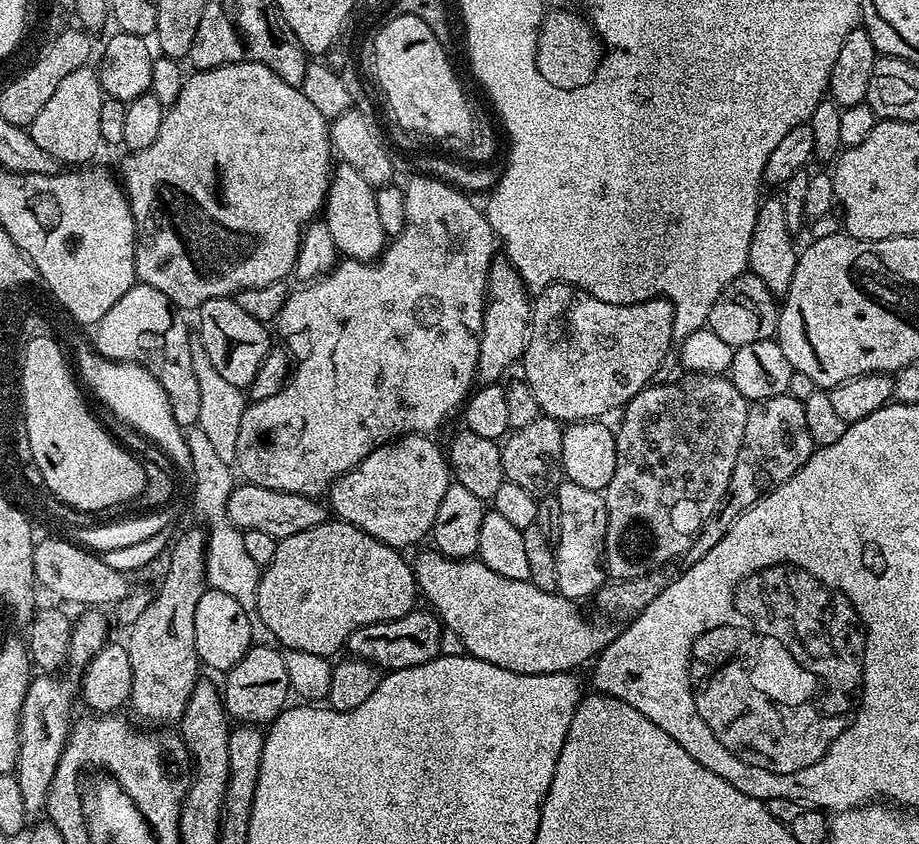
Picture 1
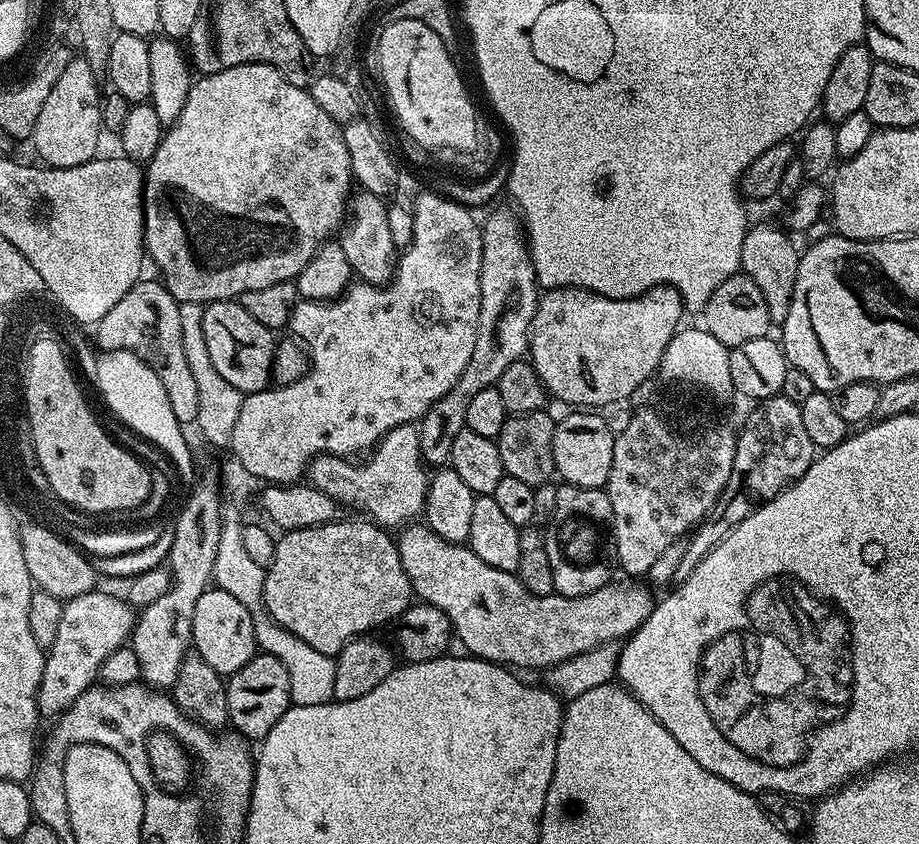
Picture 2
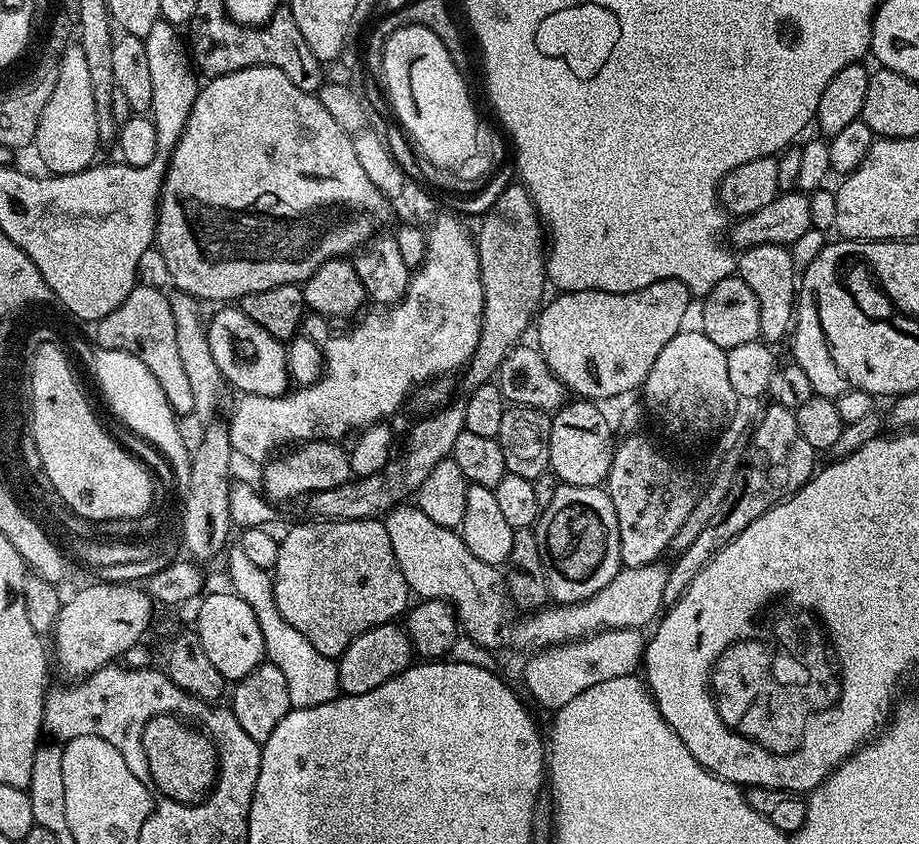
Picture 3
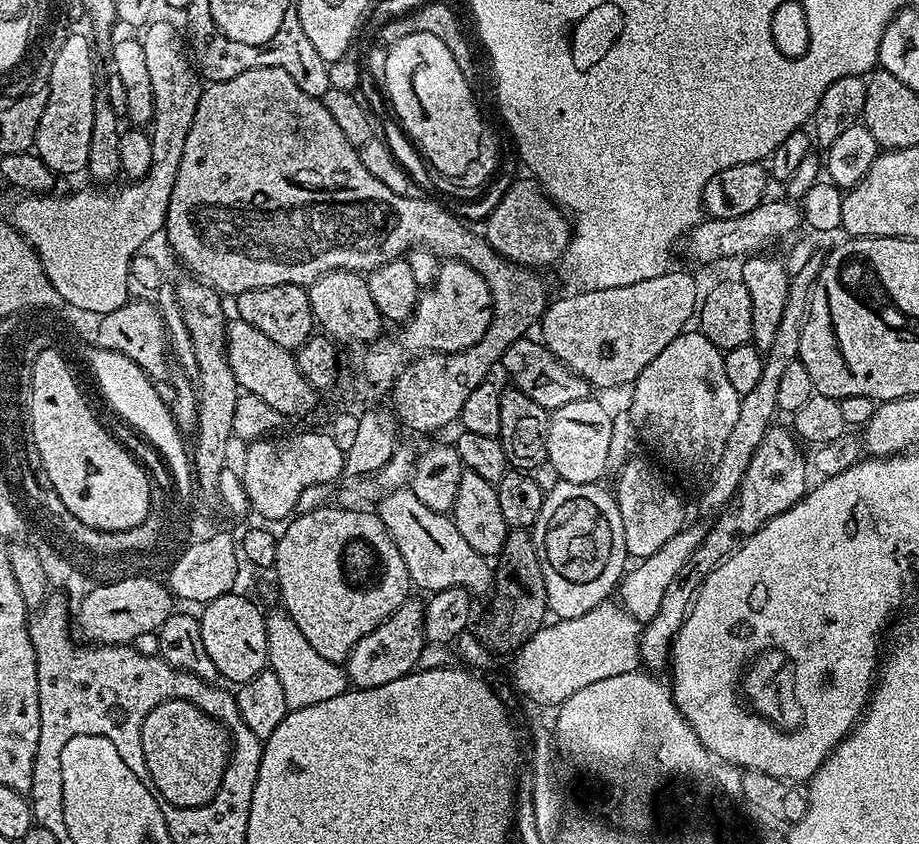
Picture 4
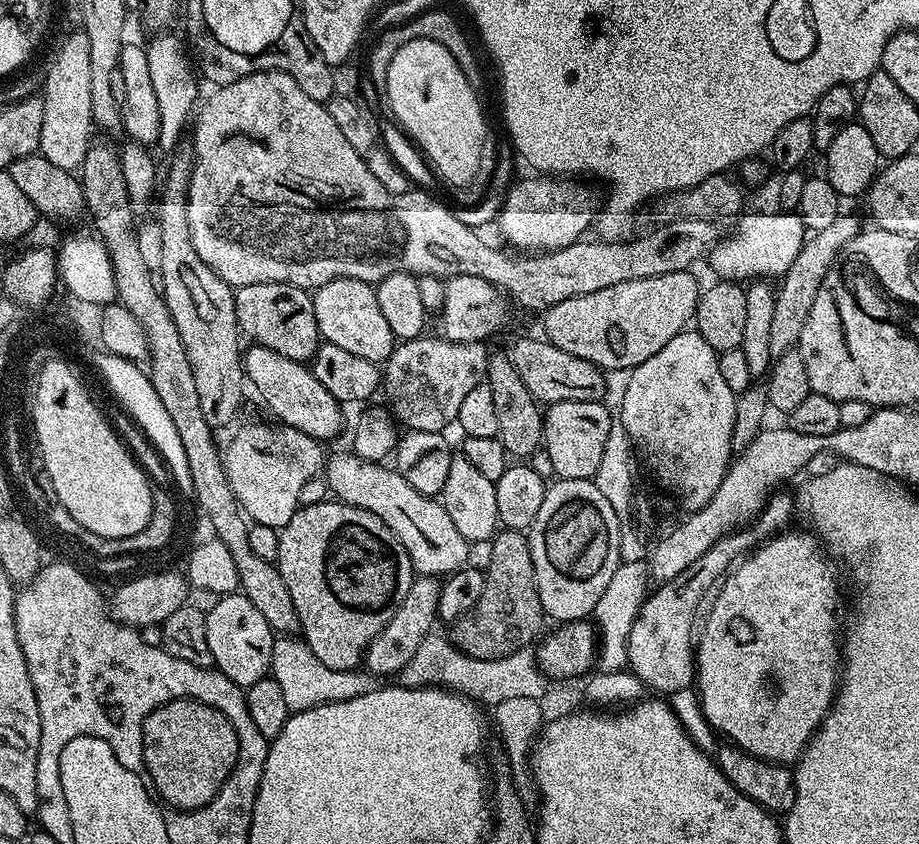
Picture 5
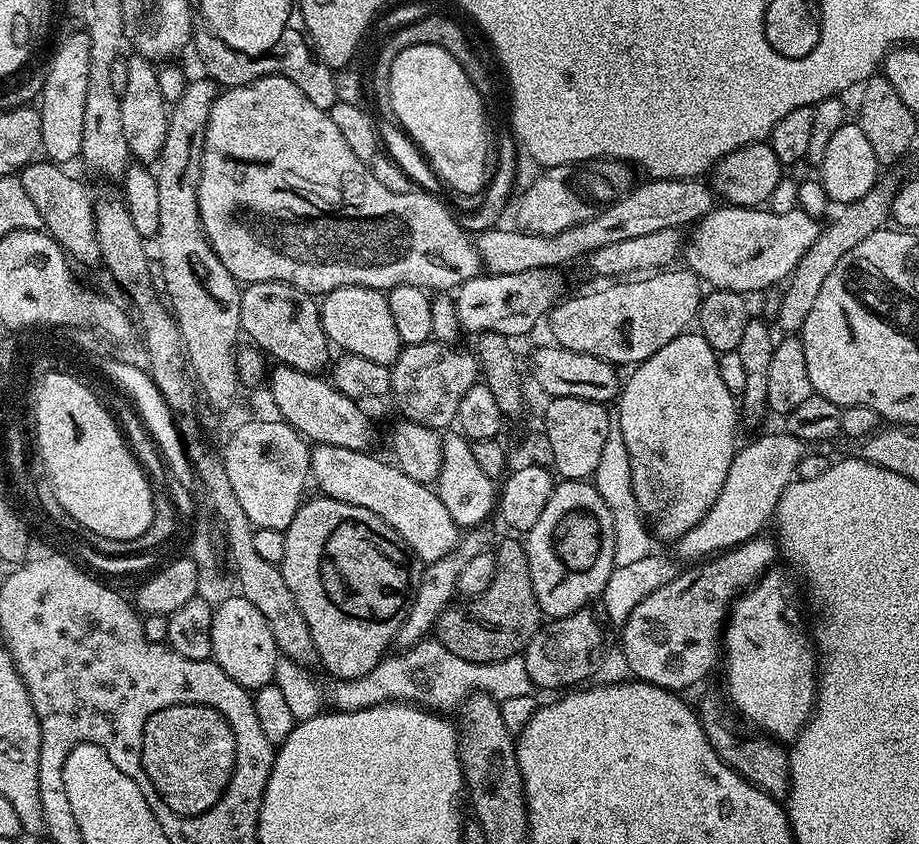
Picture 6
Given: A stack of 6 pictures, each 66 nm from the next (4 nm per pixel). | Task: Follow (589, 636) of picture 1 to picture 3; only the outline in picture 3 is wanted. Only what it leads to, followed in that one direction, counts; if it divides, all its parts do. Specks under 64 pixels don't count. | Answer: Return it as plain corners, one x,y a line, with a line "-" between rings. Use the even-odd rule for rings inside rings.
401,502
395,508
389,508
386,513
386,523
390,534
390,546
394,546
394,558
406,578
409,589
417,592
417,597
426,600
446,600
456,609
456,618
460,622
463,635
468,636
481,648
528,648
527,650
539,650
550,648
553,644
569,644
572,640
582,640
586,636
592,636
595,632
603,632
614,628
639,628
647,629
647,624
661,615
666,601
666,578
669,565
664,562
638,566
637,568
621,567
618,574
598,594
586,598
580,604
558,604
545,606
531,614
518,615
517,609
512,603
512,597
508,594
508,581
505,573
495,564
482,562
482,558
474,558
470,554
470,546
461,538
455,528
438,526
431,518
426,518
422,510
412,502

